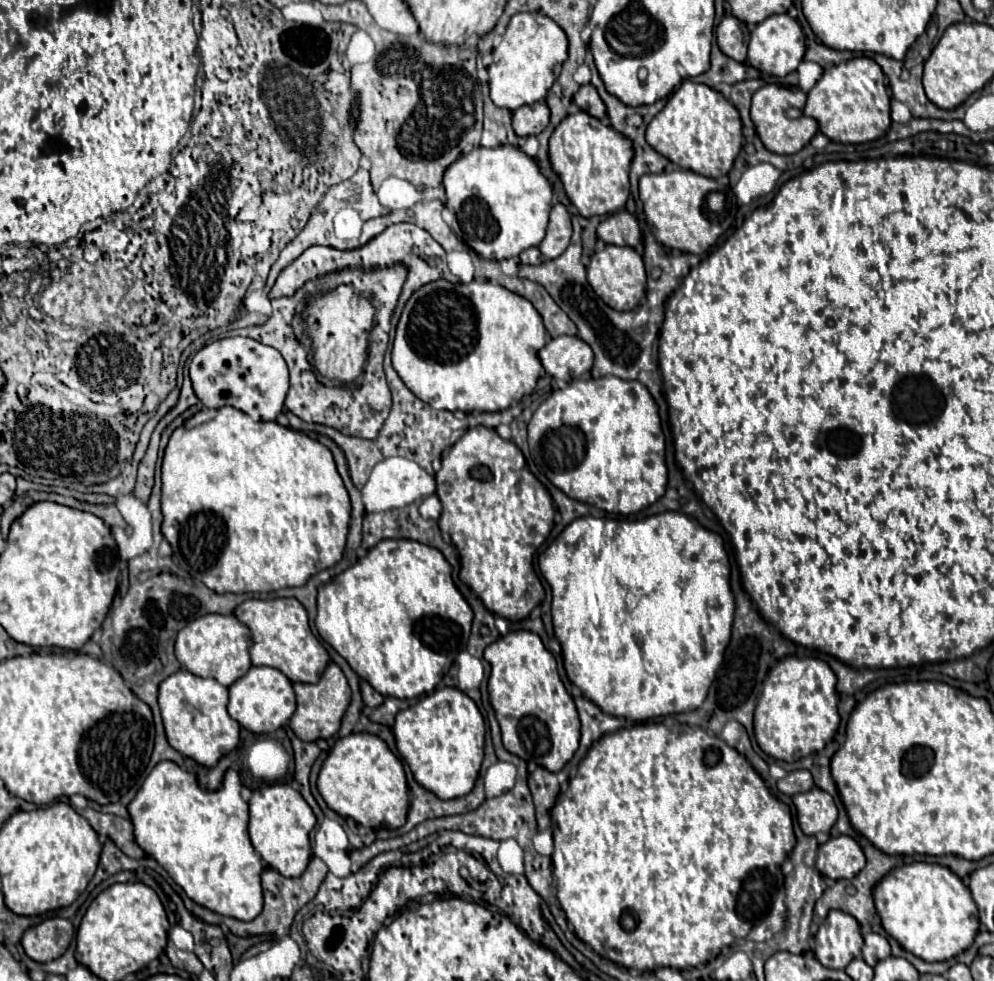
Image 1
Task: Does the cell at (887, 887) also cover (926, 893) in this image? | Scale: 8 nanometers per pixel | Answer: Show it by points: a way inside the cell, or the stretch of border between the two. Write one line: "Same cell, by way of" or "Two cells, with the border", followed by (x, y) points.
Same cell, by way of (901, 892), (910, 914)

